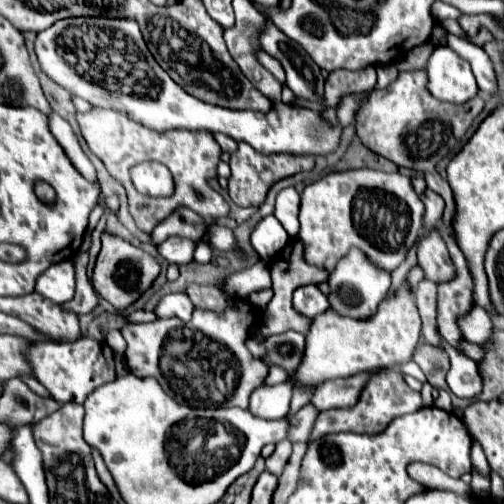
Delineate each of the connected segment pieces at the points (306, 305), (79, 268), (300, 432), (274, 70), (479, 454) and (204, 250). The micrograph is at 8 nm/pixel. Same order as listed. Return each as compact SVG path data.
M306 285L306 287L298 287L292 295L292 303L294 303L294 309L310 319L314 319L316 315L324 313L330 303L328 303L328 297L318 289L318 285Z
M88 251L78 252L78 255L74 257L74 267L76 267L75 295L72 301L68 301L64 307L74 311L76 315L90 313L98 305L98 295L92 289L90 279L88 279L88 261Z
M304 405L296 415L292 415L288 421L290 421L290 429L288 429L288 441L290 443L308 443L310 439L310 431L312 431L312 425L314 425L314 419L318 417L318 411L314 411L314 407Z
M260 51L258 53L258 59L260 59L260 63L280 81L280 83L284 83L284 71L282 71L282 65L274 59L274 57L270 57L270 55L266 55L264 51Z
M474 441L474 447L472 447L472 465L474 465L480 473L488 475L488 461L486 461L486 455L484 455L484 451L482 451L482 447L480 447L478 441Z
M198 240L194 252L194 260L199 264L206 264L211 262L212 256L213 252L210 245L202 240Z

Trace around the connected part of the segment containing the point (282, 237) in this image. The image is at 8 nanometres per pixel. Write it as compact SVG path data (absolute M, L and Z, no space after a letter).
M268 215L256 225L256 229L250 235L250 241L260 259L270 261L272 257L278 255L278 251L282 251L290 237L284 231L284 227L280 227L278 219L274 219L274 215Z

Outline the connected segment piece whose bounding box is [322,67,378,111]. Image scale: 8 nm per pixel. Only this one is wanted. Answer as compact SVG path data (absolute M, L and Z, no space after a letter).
M368 67L362 71L334 71L326 81L326 103L322 111L334 107L342 97L350 93L368 93L376 87L376 69Z

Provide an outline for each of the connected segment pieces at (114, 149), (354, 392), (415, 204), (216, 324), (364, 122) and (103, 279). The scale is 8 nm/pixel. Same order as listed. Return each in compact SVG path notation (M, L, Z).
M104 109L78 113L78 123L92 153L98 155L108 167L110 175L116 177L126 187L130 213L132 213L132 205L136 205L138 209L144 209L144 195L140 195L132 185L130 167L142 161L158 161L158 163L164 163L174 177L174 185L176 185L174 209L178 207L176 201L180 199L180 207L188 207L196 211L208 223L212 223L216 217L228 215L230 207L226 199L208 185L208 177L216 177L216 165L220 161L220 147L208 131L190 131L190 129L154 131L154 129L142 127L140 123L134 123L132 119L128 119L118 111L104 111Z
M358 373L346 379L324 381L314 389L310 403L320 413L338 407L352 407L358 401L358 391L362 391L362 387L366 385L366 379L370 379L368 373Z
M374 169L330 173L310 183L302 193L298 239L306 243L306 259L328 271L352 245L362 249L378 267L394 271L422 231L422 215L424 205L406 175Z
M240 299L232 307L226 307L224 313L216 311L194 311L192 319L188 323L182 323L180 319L156 319L152 323L140 323L140 325L126 325L122 327L122 335L126 339L126 359L130 365L130 371L136 377L154 377L162 385L162 389L176 399L178 403L186 403L188 407L240 407L248 409L250 393L260 387L268 375L268 365L262 363L262 359L252 357L248 347L244 345L250 335L260 329L262 325L262 311L254 309L246 299Z
M402 71L398 79L386 89L376 89L368 93L354 115L356 135L370 151L390 159L398 167L408 167L408 169L426 173L428 189L436 191L446 201L444 225L448 227L452 237L454 237L452 221L454 221L454 211L456 211L454 195L452 195L452 189L448 187L448 181L444 181L436 173L434 167L466 135L468 127L472 125L476 115L482 111L482 107L484 107L484 101L480 97L470 99L470 103L466 105L442 103L426 95L426 73L424 71Z
M102 233L102 249L94 267L92 283L94 283L94 289L106 301L110 301L118 311L124 311L128 305L132 305L152 285L158 273L160 273L160 265L152 255L148 255L140 247L134 247L116 235Z

